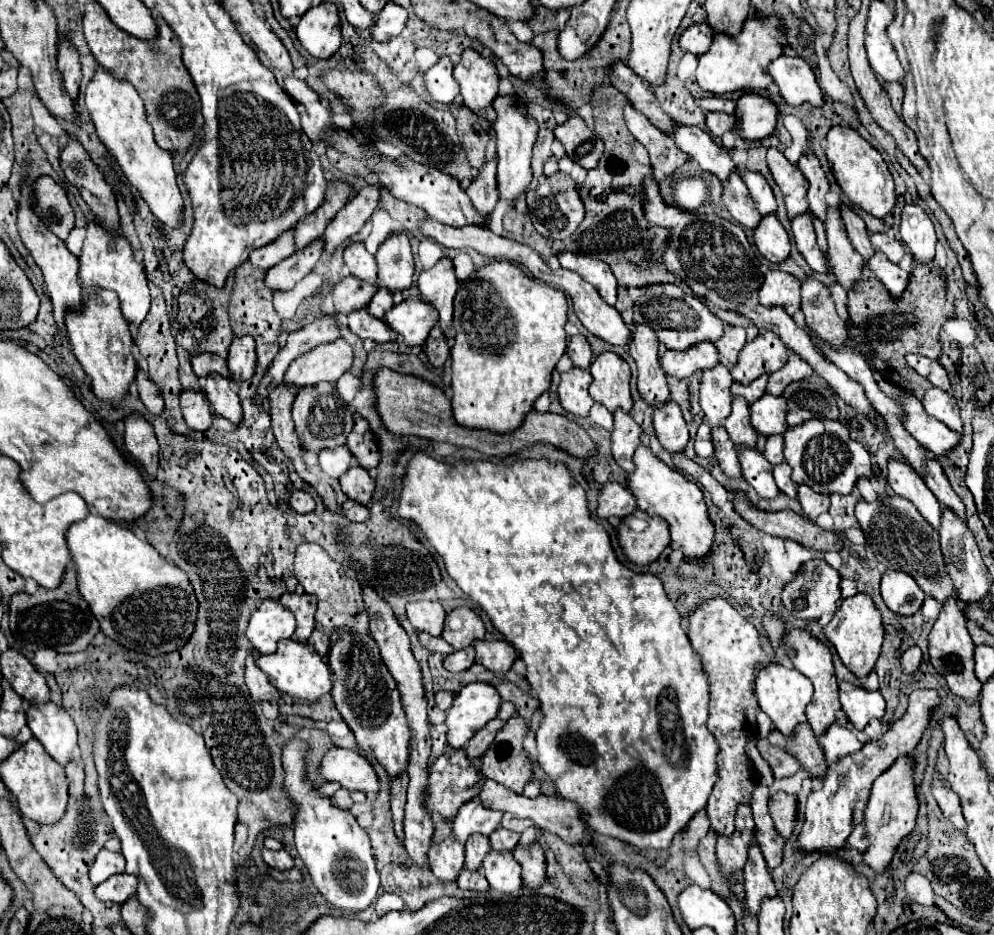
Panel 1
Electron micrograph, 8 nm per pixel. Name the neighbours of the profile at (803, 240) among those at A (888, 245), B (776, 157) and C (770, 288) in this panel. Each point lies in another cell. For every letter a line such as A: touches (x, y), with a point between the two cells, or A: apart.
A: apart
B: touches (799, 214)
C: apart

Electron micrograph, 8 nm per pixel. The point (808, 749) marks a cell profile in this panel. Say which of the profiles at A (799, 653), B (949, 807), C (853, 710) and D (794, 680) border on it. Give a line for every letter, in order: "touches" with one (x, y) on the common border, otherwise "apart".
A: touches (812, 729)
B: apart
C: apart
D: touches (786, 734)

